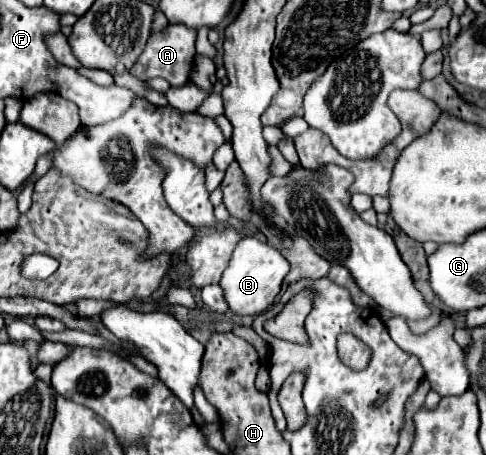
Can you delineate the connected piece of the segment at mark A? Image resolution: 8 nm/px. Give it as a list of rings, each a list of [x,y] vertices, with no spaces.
[[[169,25],[163,33],[151,33],[145,51],[137,59],[137,63],[131,69],[131,75],[137,75],[139,79],[143,77],[163,77],[171,85],[183,85],[189,79],[189,65],[195,55],[195,37],[197,31],[189,29],[187,25]]]

